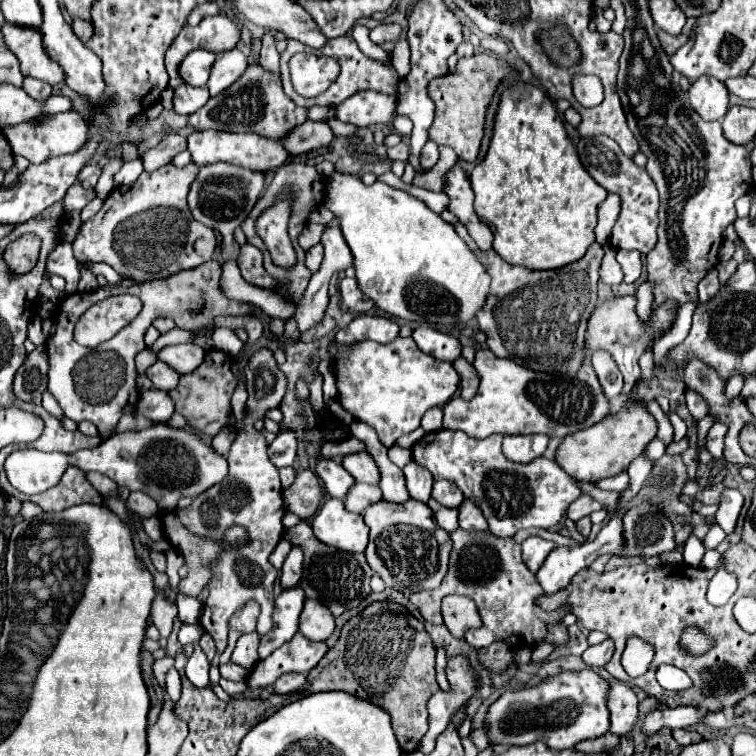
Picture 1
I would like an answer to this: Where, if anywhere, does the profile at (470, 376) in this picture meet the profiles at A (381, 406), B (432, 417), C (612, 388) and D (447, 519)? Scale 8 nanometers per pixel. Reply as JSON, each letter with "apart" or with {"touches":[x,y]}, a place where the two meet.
{"A":{"touches":[457,373]},"B":"apart","C":"apart","D":"apart"}

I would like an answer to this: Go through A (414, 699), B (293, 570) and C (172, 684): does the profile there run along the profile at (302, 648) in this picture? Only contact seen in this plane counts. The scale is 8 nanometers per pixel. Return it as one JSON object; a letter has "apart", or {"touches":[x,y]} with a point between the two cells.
{"A":{"touches":[318,663]},"B":"apart","C":"apart"}

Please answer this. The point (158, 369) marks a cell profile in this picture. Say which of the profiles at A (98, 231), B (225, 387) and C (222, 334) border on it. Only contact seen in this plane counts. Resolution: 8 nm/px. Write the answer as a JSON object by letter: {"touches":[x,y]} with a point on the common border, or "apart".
{"A":"apart","B":{"touches":[177,383]},"C":"apart"}

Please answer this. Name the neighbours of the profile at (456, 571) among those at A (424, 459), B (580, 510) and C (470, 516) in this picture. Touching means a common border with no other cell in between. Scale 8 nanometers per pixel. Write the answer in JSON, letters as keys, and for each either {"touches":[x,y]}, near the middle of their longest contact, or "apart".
{"A":{"touches":[499,536]},"B":"apart","C":{"touches":[472,530]}}

